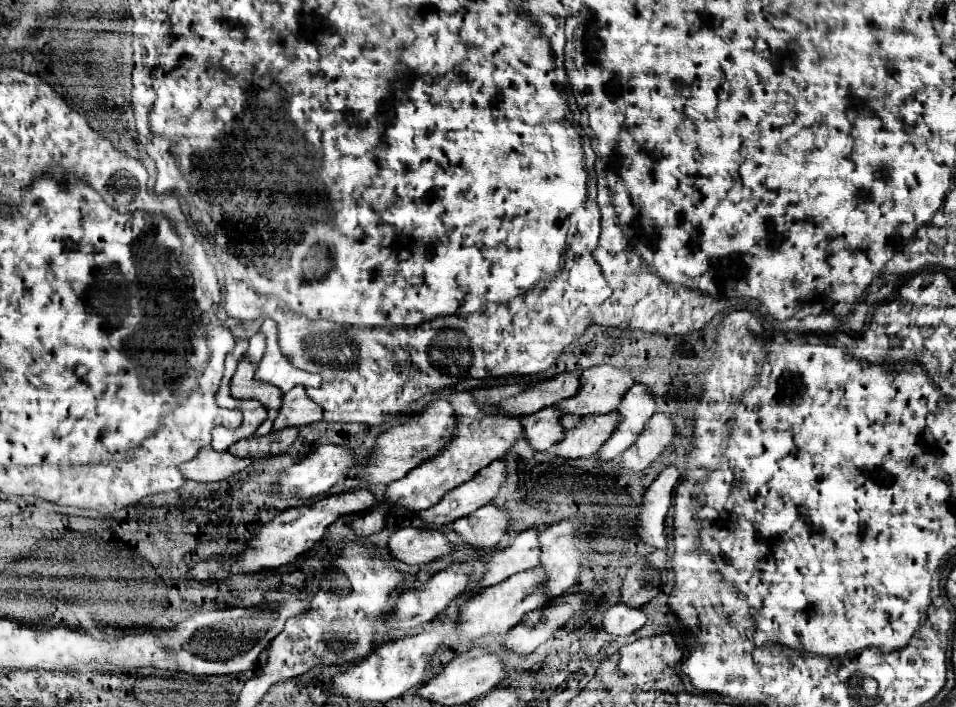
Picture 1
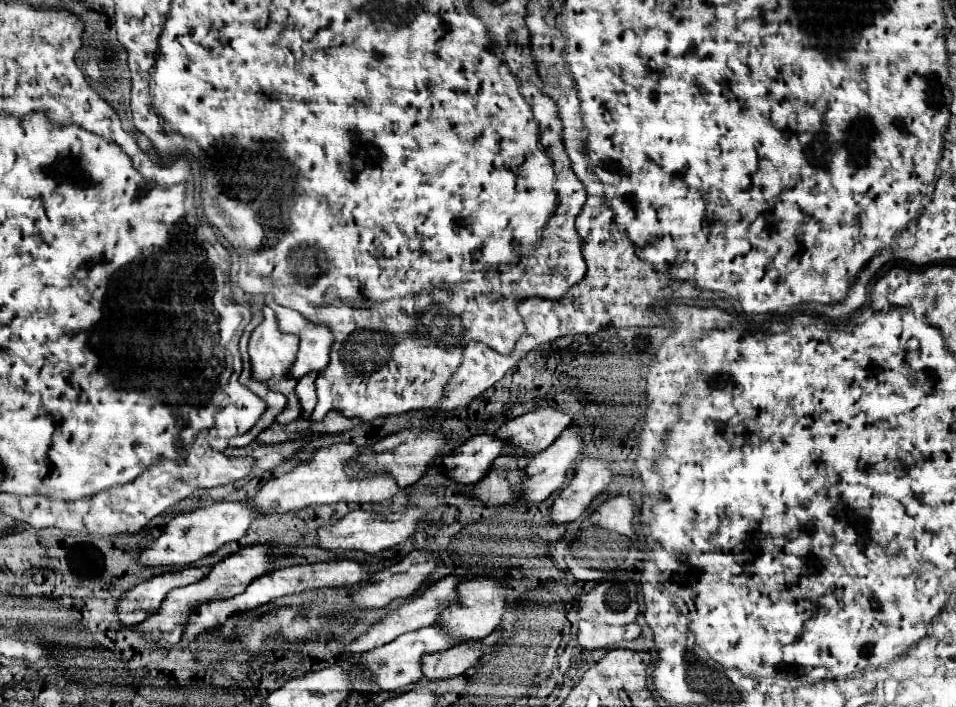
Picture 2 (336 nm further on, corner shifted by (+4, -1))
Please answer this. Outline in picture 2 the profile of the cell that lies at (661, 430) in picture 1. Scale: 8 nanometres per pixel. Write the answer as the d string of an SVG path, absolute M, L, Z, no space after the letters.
M582 459L570 483L556 497L550 513L552 523L572 523L584 515L592 499L604 493L616 475L604 459Z

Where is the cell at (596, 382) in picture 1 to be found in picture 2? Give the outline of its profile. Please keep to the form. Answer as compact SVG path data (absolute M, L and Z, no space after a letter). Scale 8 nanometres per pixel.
M540 407L504 423L496 435L512 437L512 449L520 453L540 453L572 423L572 415L558 407Z

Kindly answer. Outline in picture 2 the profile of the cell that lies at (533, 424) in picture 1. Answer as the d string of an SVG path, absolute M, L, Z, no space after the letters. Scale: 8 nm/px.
M476 435L460 445L452 455L444 457L442 465L454 481L472 485L490 471L494 459L508 447L510 443L506 439L498 439L494 435Z

